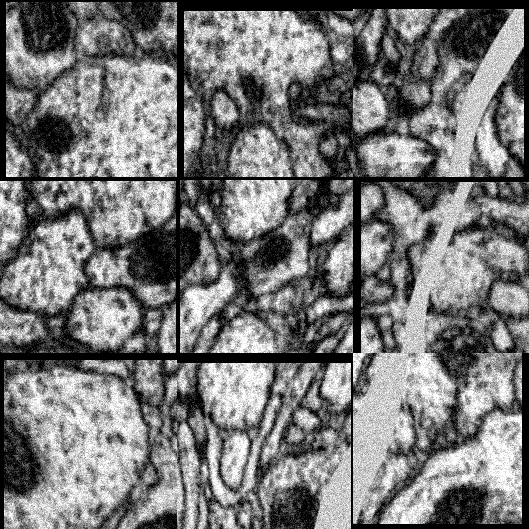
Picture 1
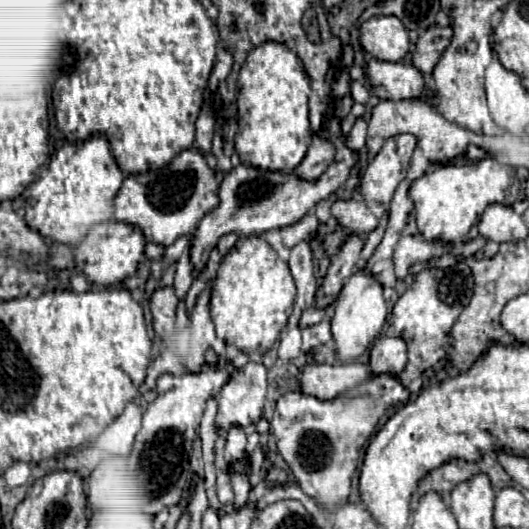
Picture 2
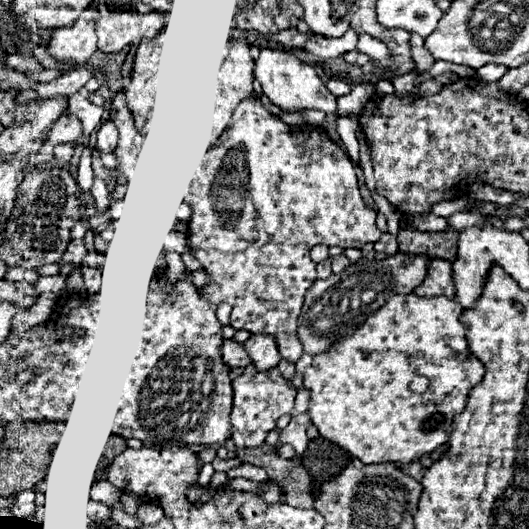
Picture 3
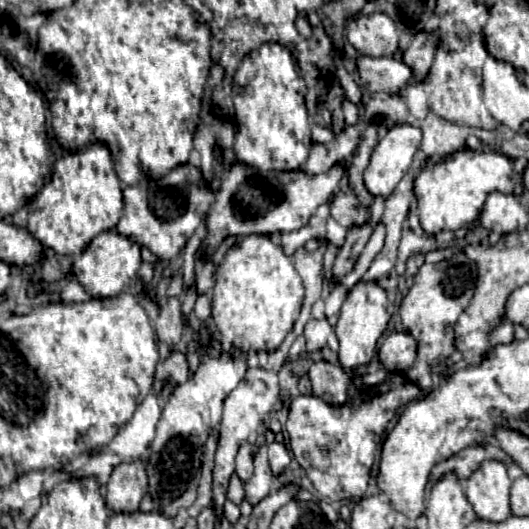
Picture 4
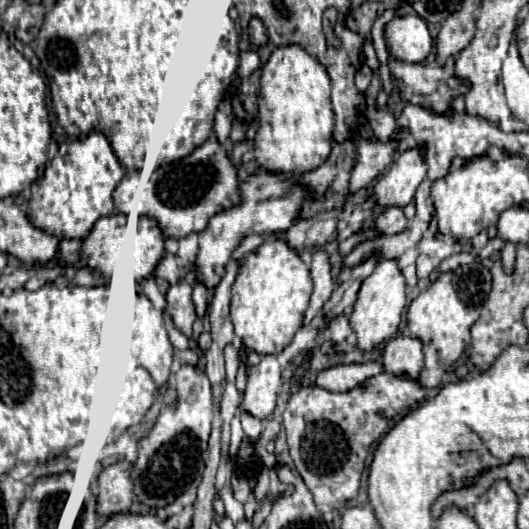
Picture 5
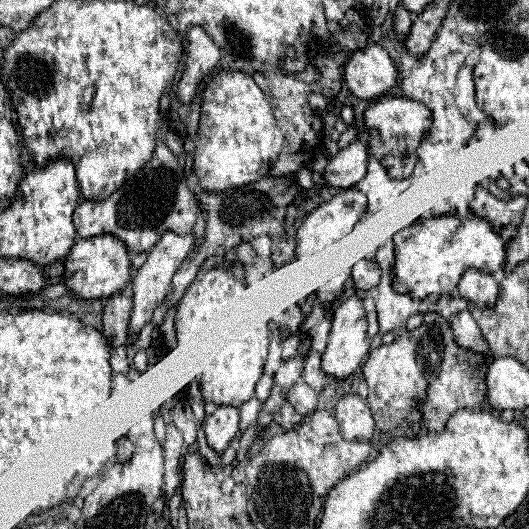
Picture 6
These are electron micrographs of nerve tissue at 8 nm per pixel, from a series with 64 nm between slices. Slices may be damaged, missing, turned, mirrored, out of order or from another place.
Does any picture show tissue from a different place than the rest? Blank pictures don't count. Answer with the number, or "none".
3

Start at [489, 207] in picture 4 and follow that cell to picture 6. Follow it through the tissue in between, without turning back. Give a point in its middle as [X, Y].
[478, 288]

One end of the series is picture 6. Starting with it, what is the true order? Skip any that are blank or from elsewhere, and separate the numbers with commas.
6, 1, 5, 2, 4

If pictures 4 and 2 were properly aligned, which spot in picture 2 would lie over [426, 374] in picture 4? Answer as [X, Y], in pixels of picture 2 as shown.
[418, 377]

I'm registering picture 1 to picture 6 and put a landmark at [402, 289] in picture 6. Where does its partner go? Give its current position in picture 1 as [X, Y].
[435, 309]

